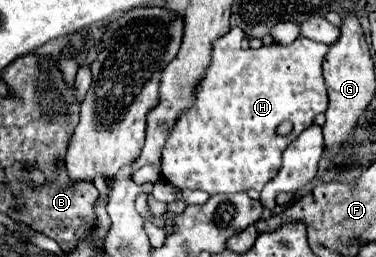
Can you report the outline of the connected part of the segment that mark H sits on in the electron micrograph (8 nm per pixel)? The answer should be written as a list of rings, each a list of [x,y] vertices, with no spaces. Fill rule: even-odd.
[[[232,27],[229,34],[219,38],[213,46],[211,66],[197,90],[197,102],[191,110],[179,116],[175,128],[167,136],[163,146],[163,176],[179,188],[205,190],[209,196],[215,194],[233,194],[239,190],[257,190],[265,186],[267,180],[275,176],[281,164],[283,150],[313,124],[313,118],[327,110],[327,88],[321,72],[321,62],[327,54],[327,46],[305,36],[299,36],[293,44],[269,44],[257,50],[243,50],[241,42],[244,32]],[[289,120],[293,130],[287,136],[277,134],[277,126]]]

